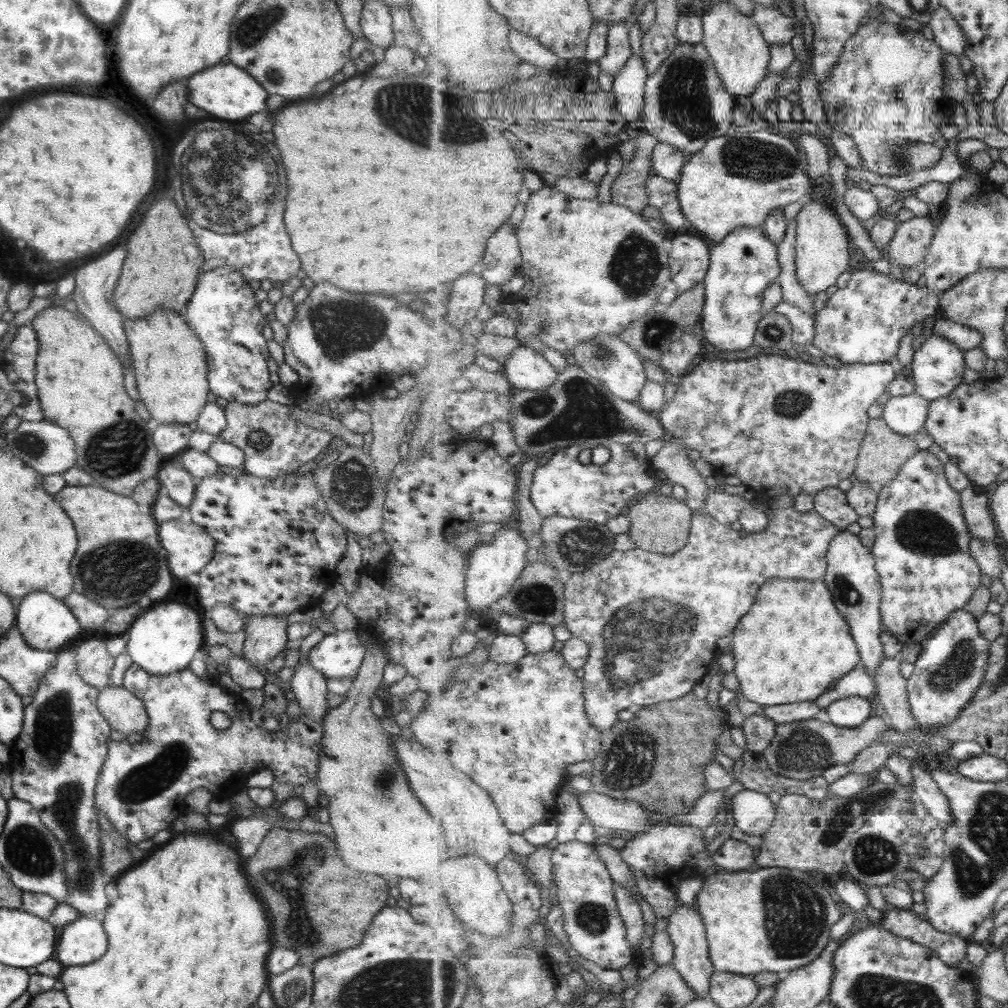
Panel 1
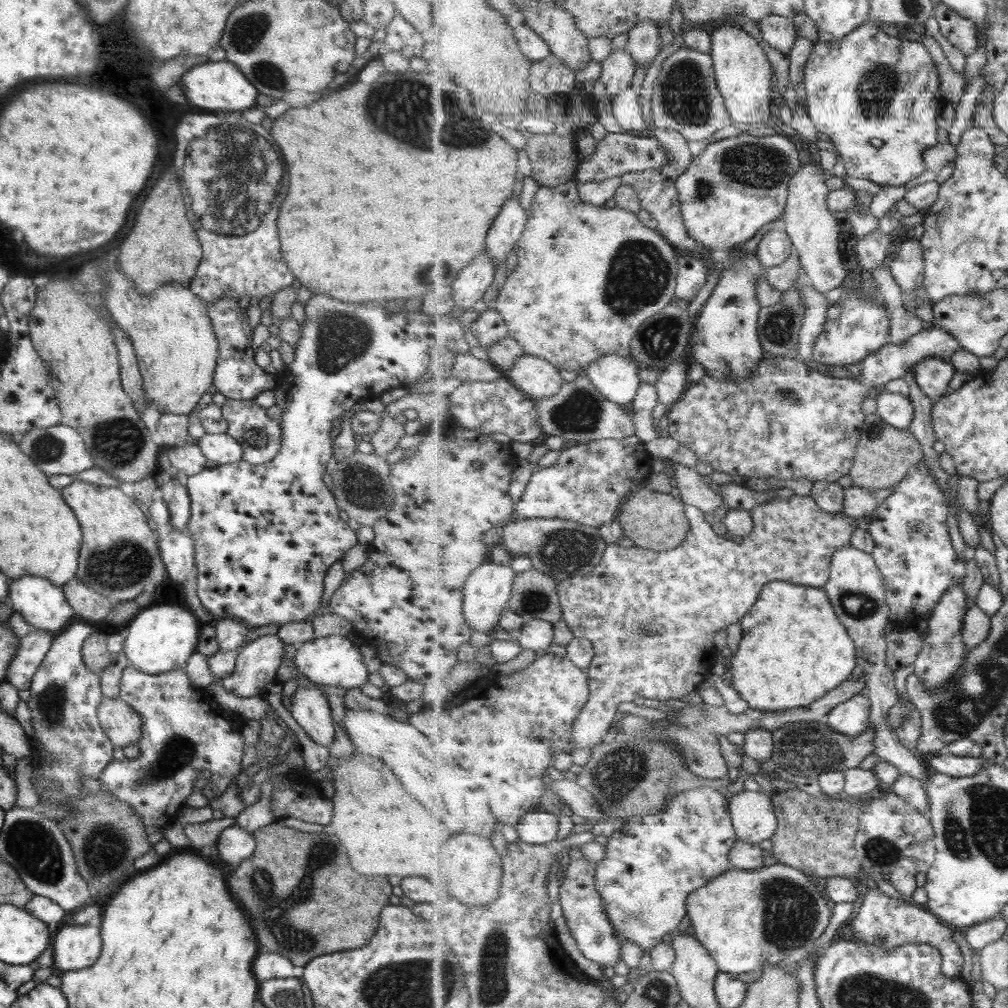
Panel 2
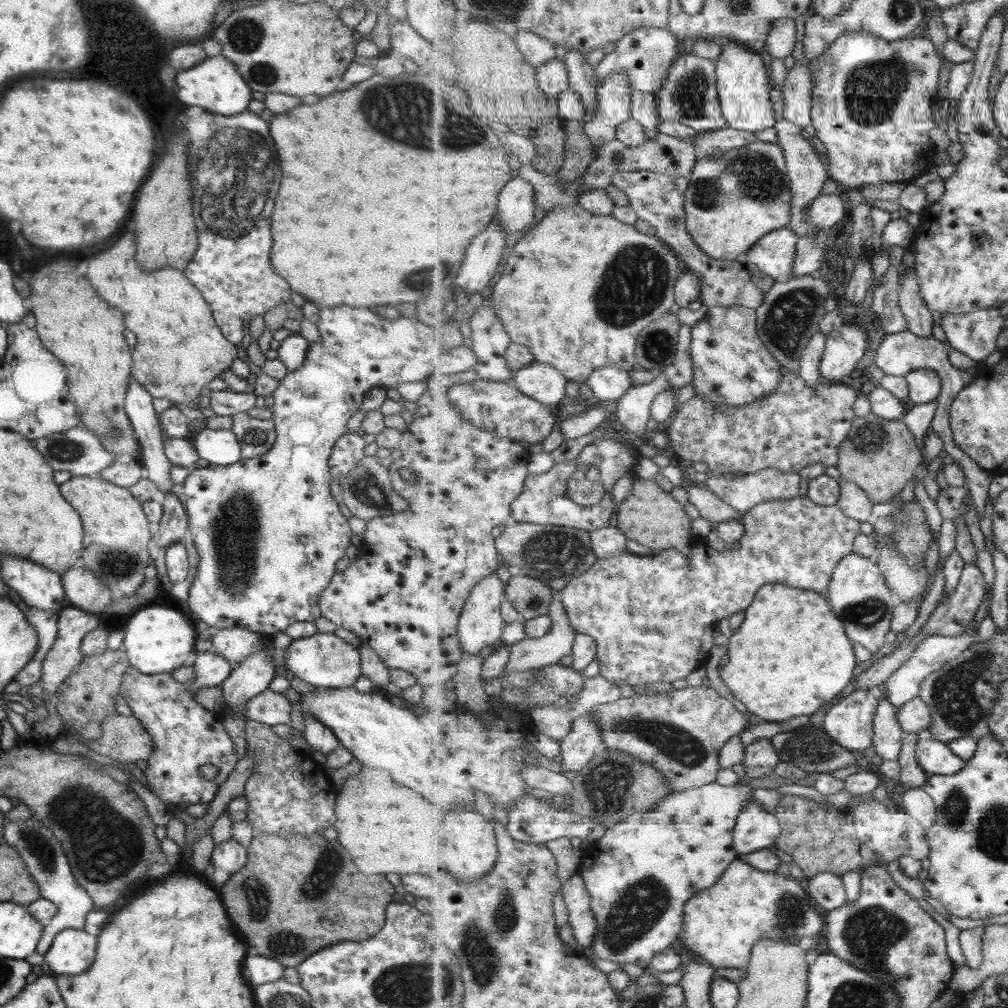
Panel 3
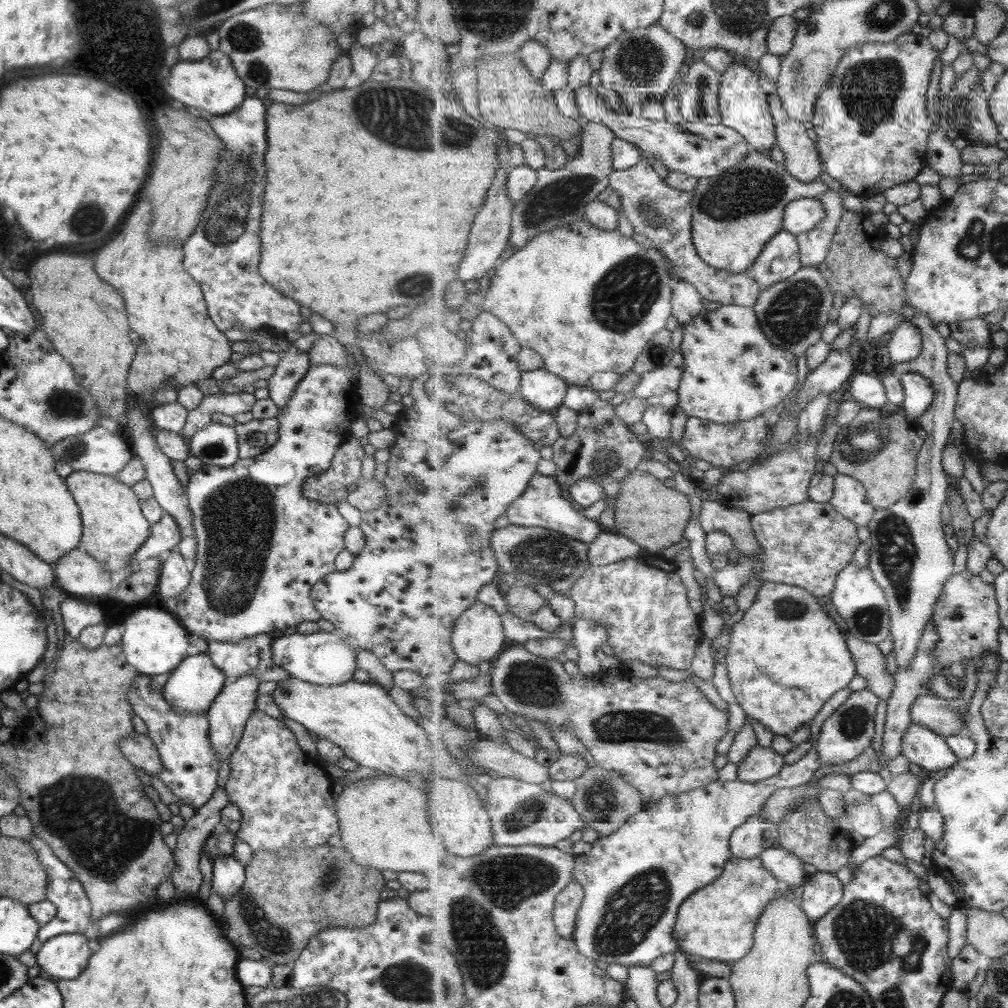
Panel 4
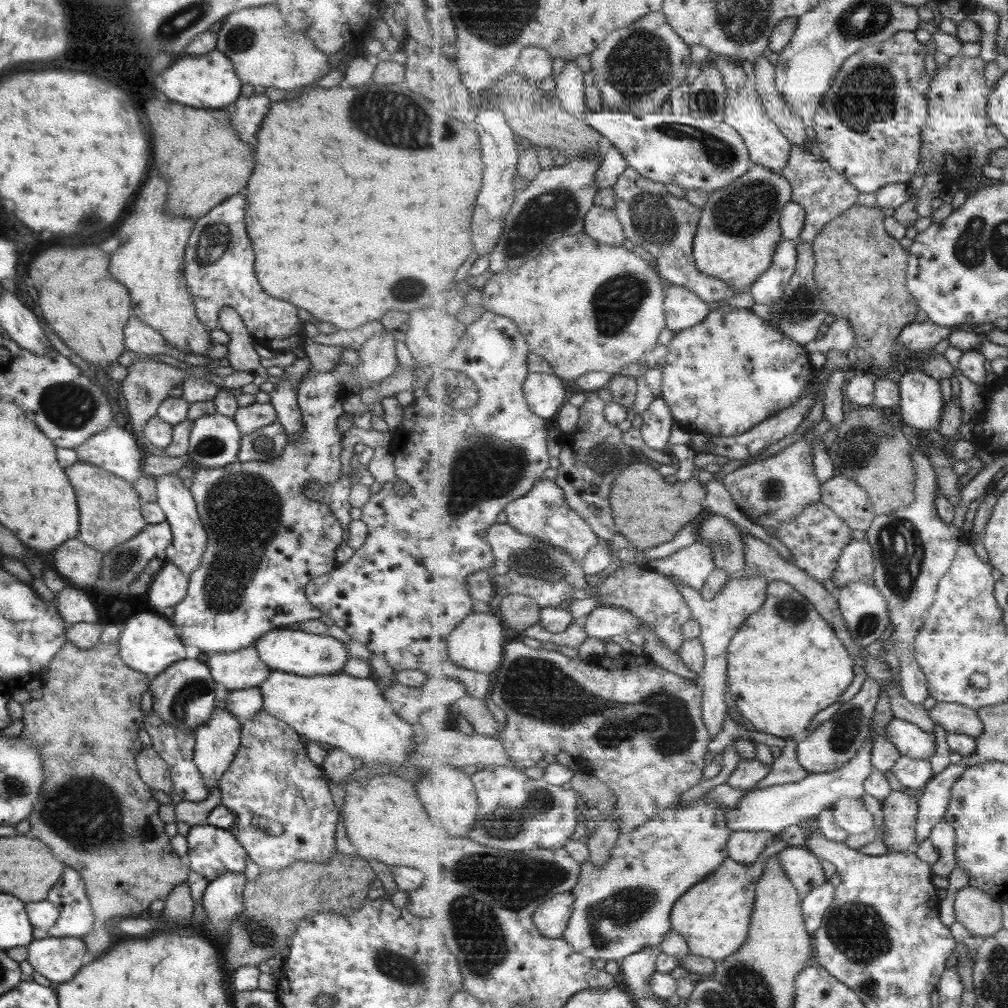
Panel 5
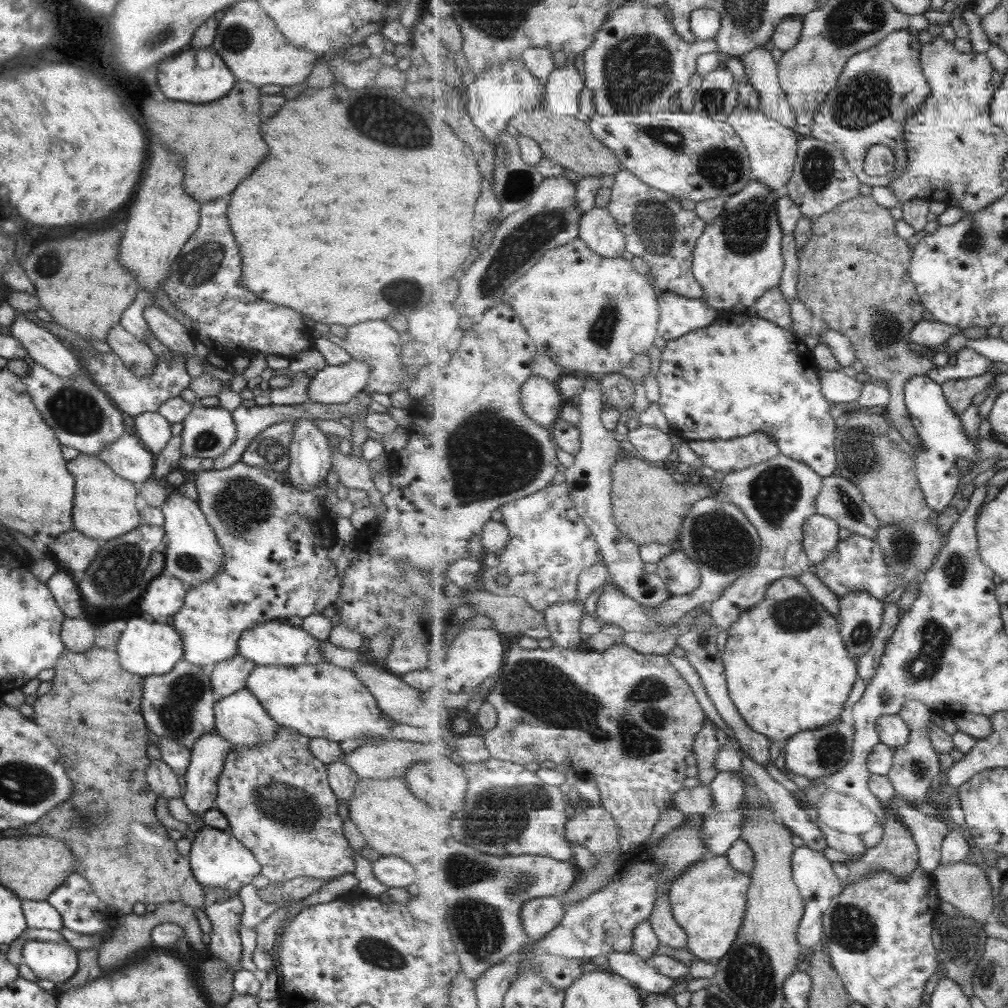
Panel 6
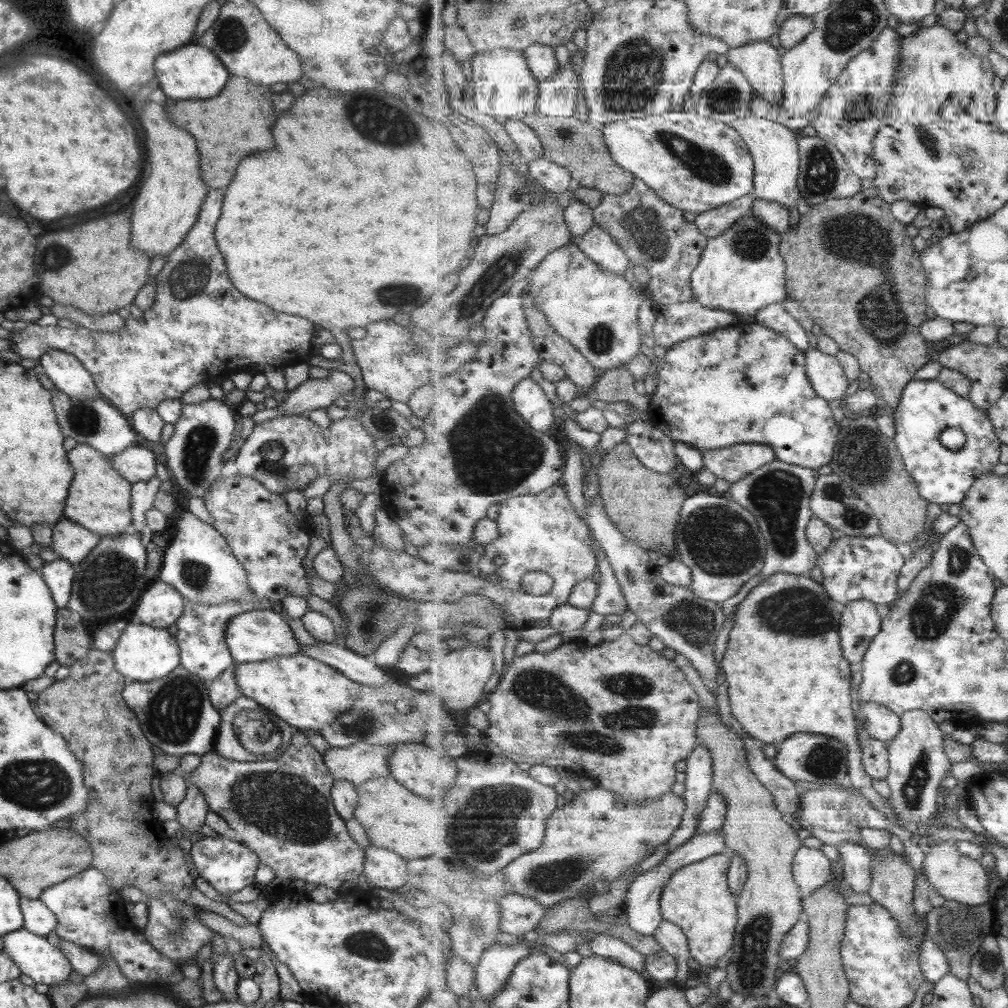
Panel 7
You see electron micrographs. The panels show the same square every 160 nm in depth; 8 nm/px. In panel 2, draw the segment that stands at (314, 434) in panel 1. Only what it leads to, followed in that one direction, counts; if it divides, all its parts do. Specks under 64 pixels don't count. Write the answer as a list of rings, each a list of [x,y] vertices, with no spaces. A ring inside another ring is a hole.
[[[226,399],[225,404],[220,407],[223,418],[227,421],[226,432],[231,438],[240,444],[243,459],[252,465],[262,465],[270,461],[280,449],[281,429],[278,421],[267,418],[265,409],[257,406],[253,400],[236,401]]]

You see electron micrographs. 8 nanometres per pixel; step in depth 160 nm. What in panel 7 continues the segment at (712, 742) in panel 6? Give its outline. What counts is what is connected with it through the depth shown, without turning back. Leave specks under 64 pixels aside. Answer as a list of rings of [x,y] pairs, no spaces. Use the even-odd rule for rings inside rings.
[[[699,744],[686,760],[685,792],[686,809],[680,827],[667,842],[666,856],[683,846],[696,835],[702,812],[706,809],[710,794],[714,791],[714,760],[711,751]],[[662,922],[655,931],[654,937],[665,951],[677,959],[679,974],[677,974],[675,981],[685,990],[687,982],[691,979],[689,960],[692,958],[687,935],[675,923]]]

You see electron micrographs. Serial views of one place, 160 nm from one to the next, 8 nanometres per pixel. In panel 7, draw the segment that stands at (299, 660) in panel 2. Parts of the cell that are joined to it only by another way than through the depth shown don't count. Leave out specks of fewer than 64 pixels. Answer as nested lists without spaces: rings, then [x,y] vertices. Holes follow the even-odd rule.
[[[255,609],[243,611],[229,619],[225,626],[225,645],[235,663],[266,661],[275,657],[286,657],[300,652],[300,645],[276,609]]]

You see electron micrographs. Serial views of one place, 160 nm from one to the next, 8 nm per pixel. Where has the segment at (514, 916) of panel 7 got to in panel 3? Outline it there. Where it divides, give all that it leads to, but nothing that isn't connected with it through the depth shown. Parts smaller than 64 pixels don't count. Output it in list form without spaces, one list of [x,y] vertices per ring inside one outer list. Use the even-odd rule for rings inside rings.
[[[576,873],[563,883],[562,898],[568,909],[568,922],[574,938],[588,951],[597,942],[599,923],[591,912],[591,896],[581,874]]]

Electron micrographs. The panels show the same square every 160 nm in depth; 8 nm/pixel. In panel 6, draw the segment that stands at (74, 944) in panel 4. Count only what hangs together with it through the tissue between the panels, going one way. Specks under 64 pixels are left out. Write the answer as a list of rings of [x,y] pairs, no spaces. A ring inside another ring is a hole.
[[[28,940],[22,946],[21,962],[25,963],[37,979],[54,984],[66,982],[77,970],[76,952],[64,944]]]

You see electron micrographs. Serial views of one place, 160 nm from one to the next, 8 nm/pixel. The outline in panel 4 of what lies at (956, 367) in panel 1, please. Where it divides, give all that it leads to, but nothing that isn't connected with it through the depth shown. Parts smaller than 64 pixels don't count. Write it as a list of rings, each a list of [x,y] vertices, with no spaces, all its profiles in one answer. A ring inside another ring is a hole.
[[[915,371],[905,373],[900,379],[906,396],[903,411],[912,421],[917,421],[934,403],[936,393],[934,385],[928,377]]]

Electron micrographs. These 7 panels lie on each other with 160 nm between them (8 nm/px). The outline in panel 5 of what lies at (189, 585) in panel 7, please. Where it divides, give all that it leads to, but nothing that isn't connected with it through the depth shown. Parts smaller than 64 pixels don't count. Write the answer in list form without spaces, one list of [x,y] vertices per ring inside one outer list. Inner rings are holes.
[[[175,473],[162,474],[161,476],[155,476],[155,503],[158,508],[162,510],[165,523],[169,525],[171,530],[171,546],[175,549],[175,556],[168,562],[175,565],[186,577],[195,571],[199,567],[199,561],[203,557],[203,551],[207,544],[207,535],[201,522],[199,522],[199,516],[196,512],[195,502],[192,500],[191,494],[187,488],[181,483],[181,479],[177,477]]]

